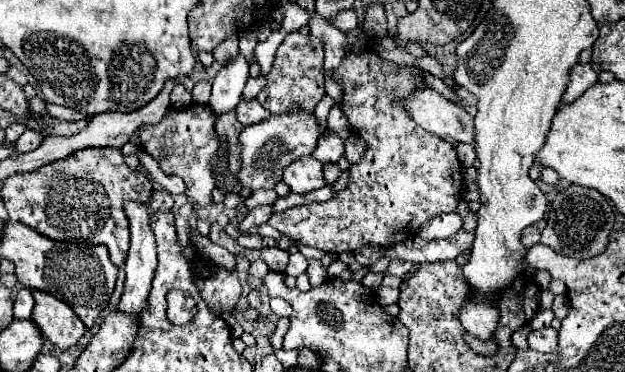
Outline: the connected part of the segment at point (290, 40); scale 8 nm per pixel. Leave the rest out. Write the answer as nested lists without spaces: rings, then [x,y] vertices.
[[[291,31],[275,53],[273,69],[267,73],[267,85],[259,91],[257,101],[271,115],[281,115],[287,113],[291,107],[313,113],[315,105],[323,97],[323,43],[315,37],[303,37],[299,31]]]

